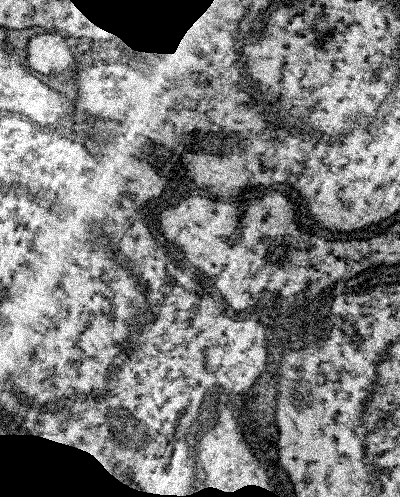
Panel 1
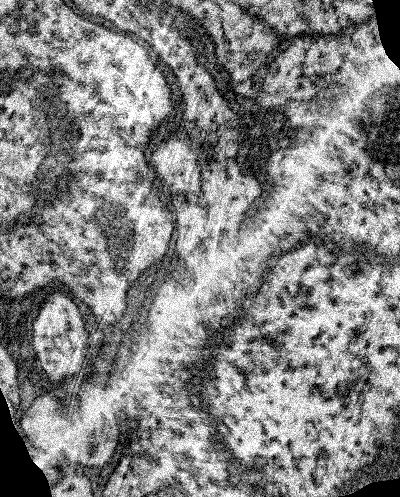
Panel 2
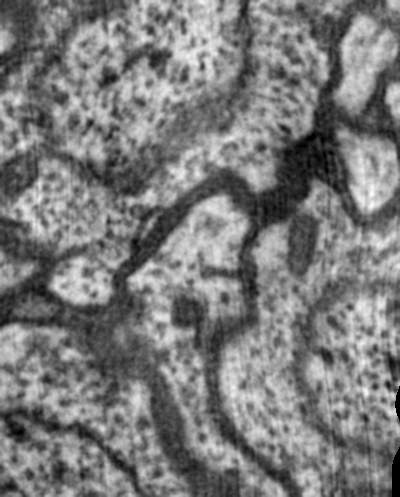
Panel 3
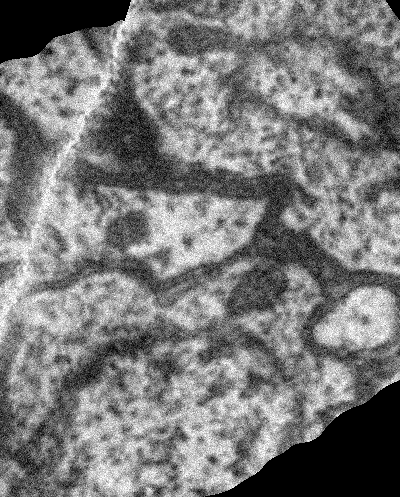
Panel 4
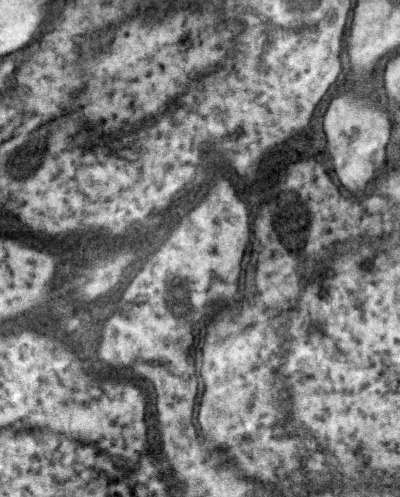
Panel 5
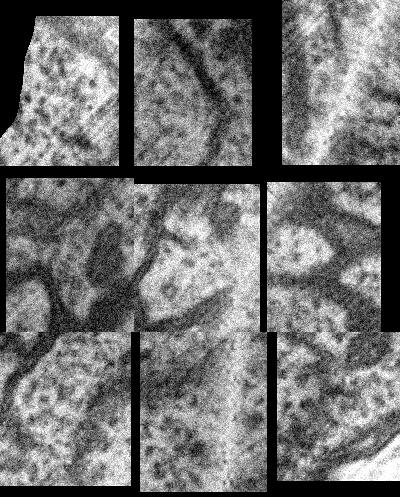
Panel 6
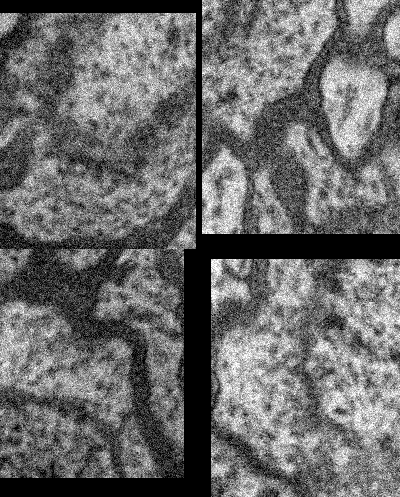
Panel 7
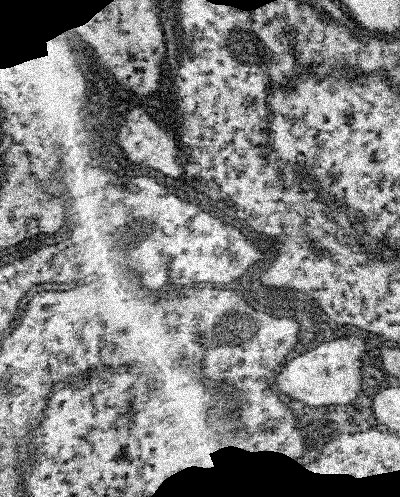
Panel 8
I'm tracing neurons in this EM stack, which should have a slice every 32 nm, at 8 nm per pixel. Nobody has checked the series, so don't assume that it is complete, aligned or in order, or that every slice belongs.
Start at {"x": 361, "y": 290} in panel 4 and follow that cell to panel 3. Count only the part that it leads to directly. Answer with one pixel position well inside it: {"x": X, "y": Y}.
{"x": 373, "y": 164}

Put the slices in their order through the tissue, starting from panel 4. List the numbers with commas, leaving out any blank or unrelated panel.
4, 5, 7, 8, 6, 3, 1, 2

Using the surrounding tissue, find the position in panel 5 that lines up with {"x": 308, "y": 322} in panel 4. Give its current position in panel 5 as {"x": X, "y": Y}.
{"x": 336, "y": 185}

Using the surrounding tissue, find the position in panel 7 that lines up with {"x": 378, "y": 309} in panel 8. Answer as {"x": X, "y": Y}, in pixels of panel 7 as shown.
{"x": 296, "y": 45}

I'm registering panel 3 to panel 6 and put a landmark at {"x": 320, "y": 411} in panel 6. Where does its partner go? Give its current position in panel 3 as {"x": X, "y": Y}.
{"x": 48, "y": 95}

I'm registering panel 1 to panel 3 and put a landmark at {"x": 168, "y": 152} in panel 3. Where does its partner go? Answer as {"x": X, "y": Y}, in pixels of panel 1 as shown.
{"x": 108, "y": 257}

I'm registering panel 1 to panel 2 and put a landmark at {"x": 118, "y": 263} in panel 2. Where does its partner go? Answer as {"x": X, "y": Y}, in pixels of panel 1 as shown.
{"x": 194, "y": 139}

